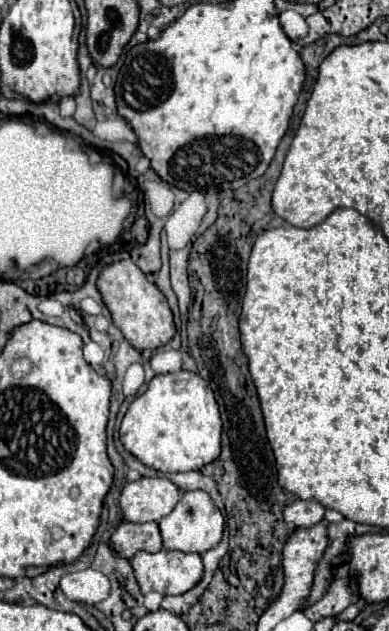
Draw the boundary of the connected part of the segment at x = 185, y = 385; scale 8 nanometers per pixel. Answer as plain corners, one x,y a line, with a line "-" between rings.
188,370
158,374
148,382
148,390
134,398
122,426
120,442
144,466
158,472
200,470
220,456
222,418
218,402
208,382

